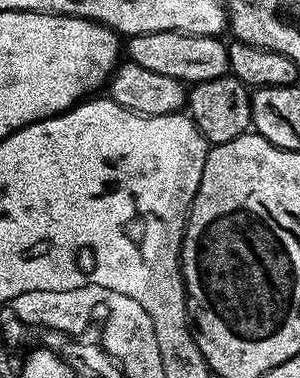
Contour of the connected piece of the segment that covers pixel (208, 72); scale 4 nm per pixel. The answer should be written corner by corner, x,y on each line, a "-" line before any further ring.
178,31
136,33
126,38
125,57
137,63
137,67
146,67
148,71
157,71
160,75
169,75
184,83
212,81
229,73
227,45
221,42
219,37
189,35

